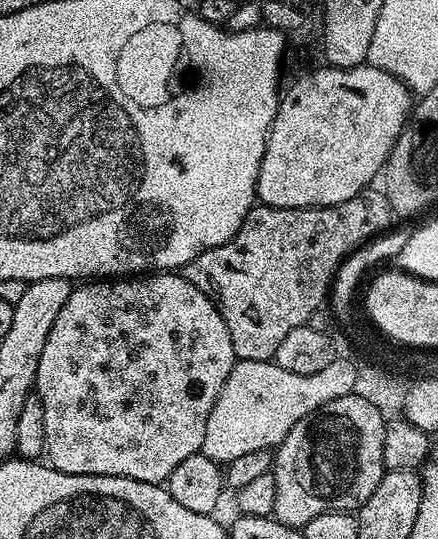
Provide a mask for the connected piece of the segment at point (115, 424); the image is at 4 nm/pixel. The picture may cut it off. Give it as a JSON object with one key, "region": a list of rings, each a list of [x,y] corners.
{"region":[[[162,270],[157,274],[138,274],[133,278],[98,278],[93,282],[79,283],[71,291],[68,302],[64,302],[56,322],[52,322],[48,342],[44,342],[44,354],[40,354],[40,362],[36,366],[34,388],[44,406],[45,459],[50,467],[64,474],[119,476],[149,484],[169,481],[172,470],[176,470],[184,458],[201,453],[208,414],[212,414],[212,406],[216,406],[216,398],[228,374],[232,374],[235,363],[232,334],[228,334],[228,326],[224,326],[224,318],[219,314],[218,307],[201,290],[192,286],[185,275],[174,270]]]}

